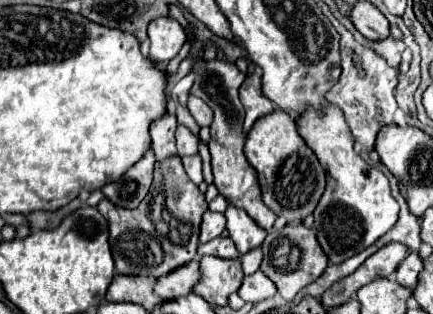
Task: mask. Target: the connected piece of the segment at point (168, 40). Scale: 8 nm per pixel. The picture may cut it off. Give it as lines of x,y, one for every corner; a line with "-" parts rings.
164,16
148,24
148,38
150,38
150,58
154,62
168,62
180,52
182,44
186,42
186,32
178,20

